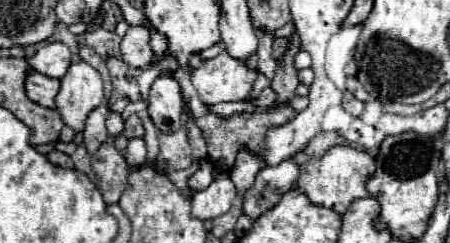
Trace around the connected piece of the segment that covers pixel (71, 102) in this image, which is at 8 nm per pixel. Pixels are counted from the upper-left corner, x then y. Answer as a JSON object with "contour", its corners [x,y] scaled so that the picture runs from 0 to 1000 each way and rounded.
{"contour":[[[187,247],[160,255],[124,395],[124,453],[138,502],[164,543],[182,543],[196,469],[227,420],[231,346],[222,305]]]}

